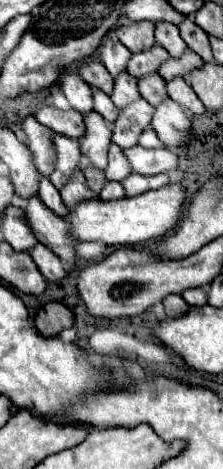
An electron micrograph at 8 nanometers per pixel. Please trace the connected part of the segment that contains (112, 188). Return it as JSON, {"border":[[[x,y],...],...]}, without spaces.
{"border":[[[107,182],[99,196],[101,196],[101,200],[117,200],[117,198],[125,196],[125,190],[121,188],[119,182]]]}

